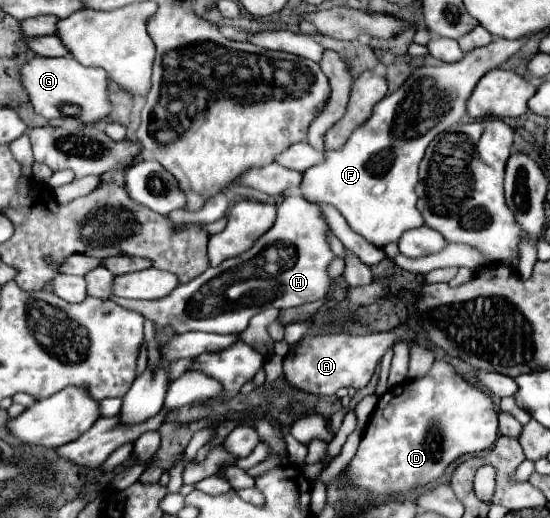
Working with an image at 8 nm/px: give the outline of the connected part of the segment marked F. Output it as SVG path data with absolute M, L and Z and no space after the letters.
M498 39L464 53L460 61L414 69L394 93L378 101L372 117L350 135L342 149L326 151L326 161L304 173L300 185L304 199L336 207L352 231L378 249L396 243L402 233L422 227L414 185L418 183L418 165L426 147L438 133L464 117L466 101L480 77L508 61L524 41Z

